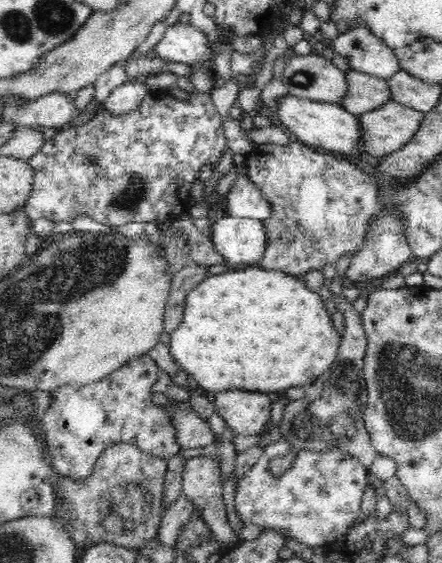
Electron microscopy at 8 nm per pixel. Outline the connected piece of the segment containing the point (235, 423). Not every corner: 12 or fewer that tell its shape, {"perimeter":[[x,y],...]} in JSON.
{"perimeter":[[251,391],[214,393],[214,409],[238,436],[259,434],[273,403]]}

